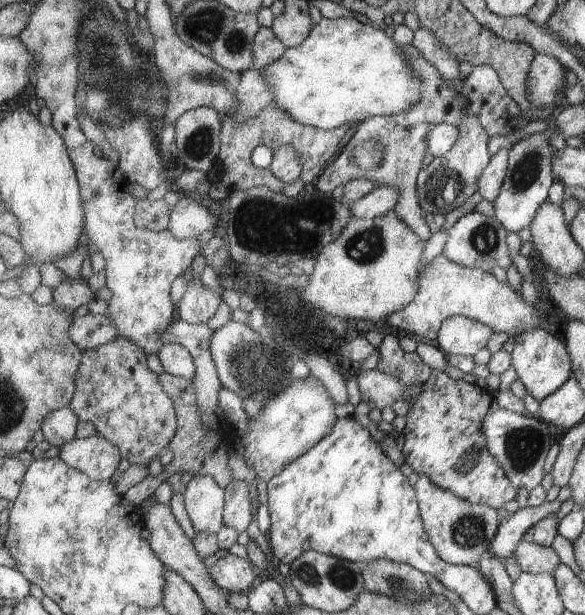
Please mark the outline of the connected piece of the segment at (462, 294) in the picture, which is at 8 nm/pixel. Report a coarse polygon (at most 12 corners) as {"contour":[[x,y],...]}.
{"contour":[[440,255],[390,326],[437,340],[465,316],[510,337],[547,328],[522,293]]}

